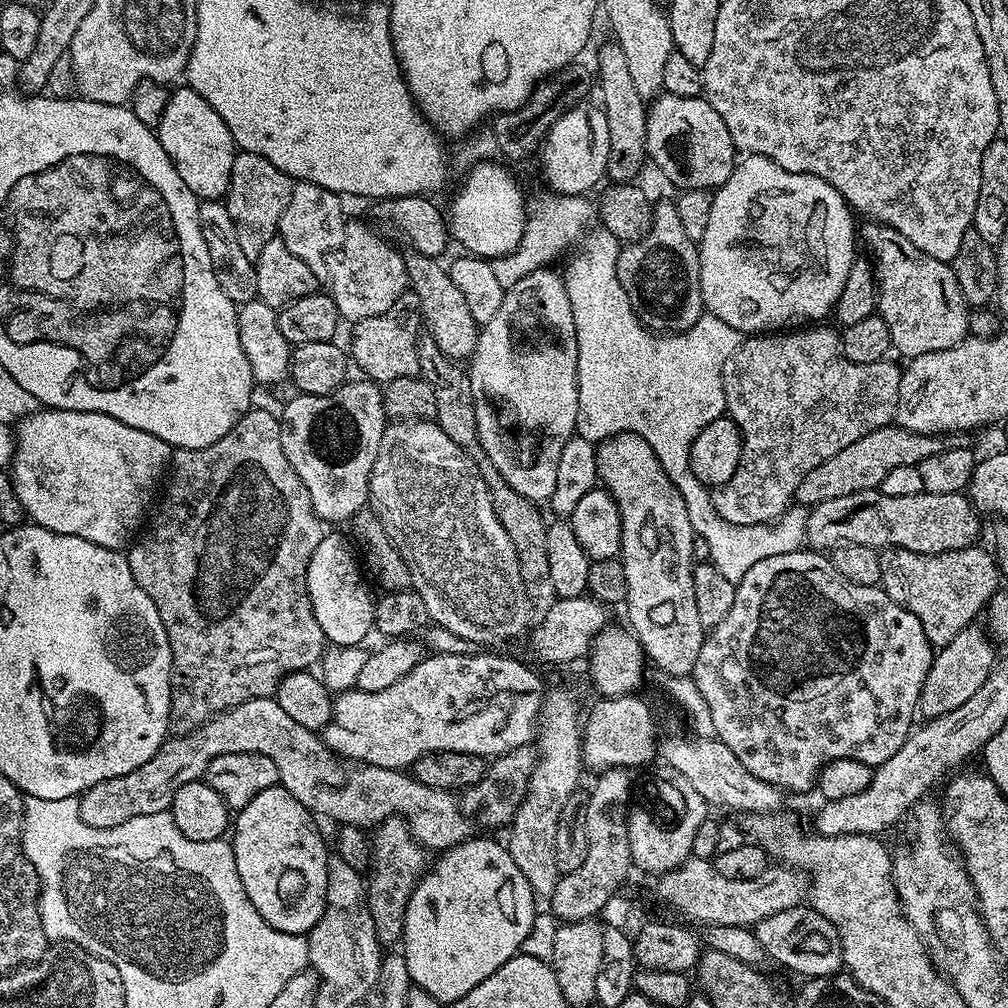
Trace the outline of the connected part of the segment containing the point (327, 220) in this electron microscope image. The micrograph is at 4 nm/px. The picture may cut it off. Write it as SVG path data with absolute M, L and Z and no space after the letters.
M296 182L292 185L290 202L286 210L282 210L278 239L286 242L286 250L302 258L302 262L306 262L310 270L314 270L317 278L329 275L330 257L344 240L346 217L344 217L343 203L345 204L345 201L337 193L322 186Z

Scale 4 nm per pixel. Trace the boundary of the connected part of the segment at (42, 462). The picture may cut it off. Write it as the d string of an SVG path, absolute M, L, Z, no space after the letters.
M61 408L37 410L32 415L25 416L23 420L15 425L14 435L15 456L13 456L10 465L10 477L14 494L18 494L18 502L22 502L24 507L25 517L31 523L40 524L51 532L86 538L86 542L94 542L98 546L106 546L117 550L123 549L133 539L132 531L139 526L140 519L144 516L144 511L151 506L152 495L155 494L156 487L158 487L157 492L161 487L162 477L169 467L174 451L172 445L162 442L162 438L154 438L154 434L146 434L142 430L134 430L134 426L126 426L126 422L118 422L118 418L110 418L101 412L75 412L74 410L62 410Z

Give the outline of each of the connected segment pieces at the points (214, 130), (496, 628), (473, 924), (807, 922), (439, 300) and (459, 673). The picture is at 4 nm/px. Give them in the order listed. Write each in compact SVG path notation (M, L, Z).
M181 86L177 92L173 91L168 97L166 110L162 114L159 124L155 125L154 131L156 137L162 142L162 150L166 150L170 162L174 162L174 170L178 170L182 182L186 182L186 186L190 186L190 190L196 197L200 200L220 200L227 197L230 170L234 166L234 158L238 149L226 122L222 122L218 110L214 110L214 106L210 106L210 102L206 102L206 98L202 98L202 94L198 94L187 86Z
M396 420L389 423L382 434L382 446L378 446L378 458L374 462L374 470L368 483L368 495L376 517L382 522L386 534L392 539L392 545L399 550L400 557L406 562L408 573L412 576L411 587L421 596L428 611L428 619L435 627L450 630L450 634L458 634L458 638L467 640L472 646L496 644L499 640L512 640L529 629L528 599L522 586L514 542L510 542L510 534L502 530L502 522L498 522L494 514L492 499L478 466L460 449L458 442L450 442L450 438L442 431L439 424L432 420Z
M469 838L463 840L458 846L453 848L445 848L439 853L440 856L436 860L436 865L429 867L421 876L416 884L414 894L410 894L410 902L406 906L406 918L404 919L404 935L402 937L402 955L406 962L406 970L410 974L412 984L415 987L426 990L426 994L434 994L434 998L438 998L438 1002L442 1006L450 1006L458 998L462 998L466 994L470 994L470 990L474 990L474 986L478 986L478 982L486 982L486 978L490 978L490 974L494 974L494 970L498 970L498 966L502 966L506 961L521 951L526 936L530 934L531 924L534 922L538 907L538 898L533 895L532 887L522 874L522 870L518 870L518 866L514 866L514 858L510 858L507 847L503 843L500 844L496 840L476 840L477 838Z
M810 906L770 914L770 918L762 918L762 922L754 926L754 931L758 942L762 942L765 957L769 961L777 960L782 967L797 972L800 978L831 978L841 971L844 951L840 945L838 930Z
M408 250L403 253L406 274L411 295L416 295L420 303L420 312L424 315L427 335L438 342L438 350L446 354L454 362L464 362L476 350L478 326L474 322L474 314L470 314L470 306L466 306L466 298L462 298L462 290L454 286L449 269L440 265L441 261L434 256L418 254Z
M428 654L406 678L398 678L398 682L386 686L386 690L339 693L332 705L330 722L322 730L325 746L337 756L358 764L408 770L416 760L438 751L461 751L462 754L495 758L523 744L532 744L546 688L520 660L511 660L508 656L472 655Z

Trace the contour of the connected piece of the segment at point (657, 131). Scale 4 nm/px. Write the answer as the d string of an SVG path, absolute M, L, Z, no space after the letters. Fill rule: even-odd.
M669 92L655 97L647 105L648 121L644 151L653 164L676 190L707 192L724 185L738 163L738 150L726 130L718 110L703 96L682 98Z

